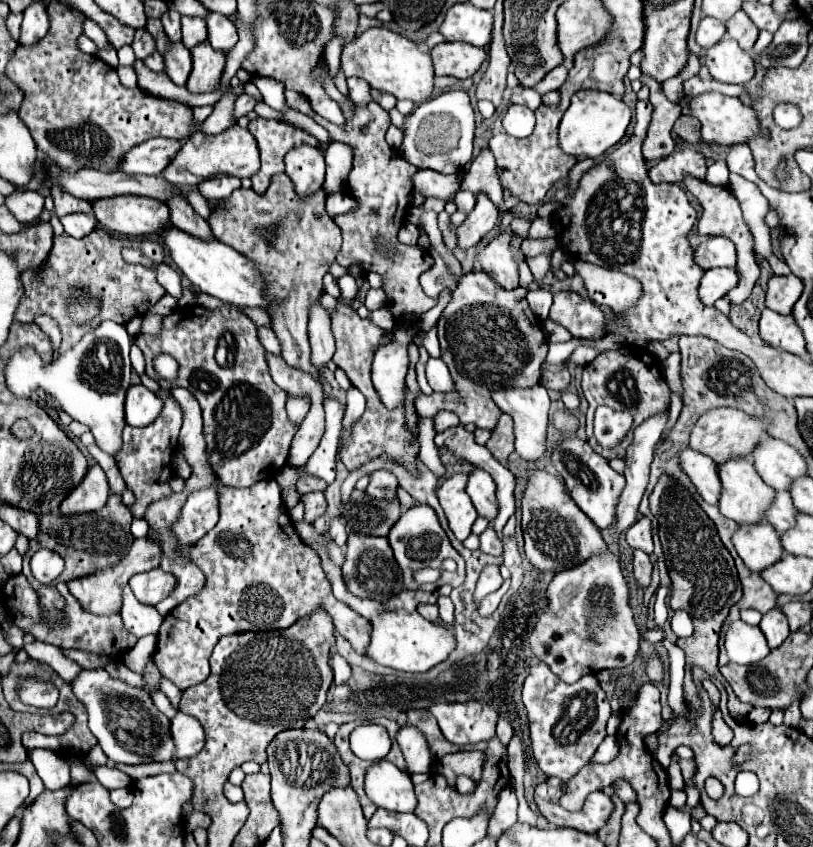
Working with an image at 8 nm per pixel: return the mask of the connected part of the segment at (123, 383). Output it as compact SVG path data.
M110 320L102 322L92 332L84 334L80 342L76 342L70 350L66 350L64 354L58 354L50 362L44 362L40 358L40 354L32 346L22 346L4 364L6 386L8 386L8 390L16 398L30 398L34 392L44 392L46 396L50 396L52 400L56 400L56 404L72 420L90 426L90 432L94 434L98 446L104 452L114 454L120 448L120 444L122 444L122 428L126 424L124 422L124 394L126 394L126 388L130 386L130 374L132 374L130 356L128 356L130 354L130 346L132 346L132 338L126 332L126 328L120 326L120 324L114 324Z

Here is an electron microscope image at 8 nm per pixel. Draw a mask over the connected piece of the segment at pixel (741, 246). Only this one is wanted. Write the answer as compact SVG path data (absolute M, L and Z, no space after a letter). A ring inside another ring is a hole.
M684 176L682 186L684 186L688 192L692 192L692 194L698 198L700 206L702 206L702 216L700 216L700 220L698 220L698 232L704 234L704 236L724 236L724 238L730 238L730 240L736 244L736 250L738 250L736 272L738 272L738 278L740 278L740 280L738 280L738 284L736 284L726 296L730 298L732 304L742 304L742 302L750 296L750 292L752 292L752 288L754 288L754 284L756 284L756 280L758 280L760 270L758 270L758 264L756 264L754 236L752 236L750 226L746 224L746 220L744 220L744 216L742 216L740 202L736 200L734 192L732 192L728 186L712 186L712 184L706 184L704 180L698 180L698 178L694 178L694 176Z

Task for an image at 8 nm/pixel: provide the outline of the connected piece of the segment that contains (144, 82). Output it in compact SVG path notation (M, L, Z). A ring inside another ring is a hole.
M140 60L134 62L134 68L136 68L136 74L138 74L138 88L144 88L144 92L150 92L154 96L164 96L164 98L182 102L182 104L192 106L192 108L204 106L204 104L212 106L212 104L216 104L222 98L220 90L214 90L210 94L192 94L186 88L174 86L172 80L166 74L156 74L146 68L146 66L140 68Z

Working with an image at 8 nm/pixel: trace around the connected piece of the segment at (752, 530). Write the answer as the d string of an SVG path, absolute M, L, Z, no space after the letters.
M766 522L762 524L742 524L732 534L732 544L738 556L752 572L762 572L770 564L778 562L782 556L782 544L778 532Z

